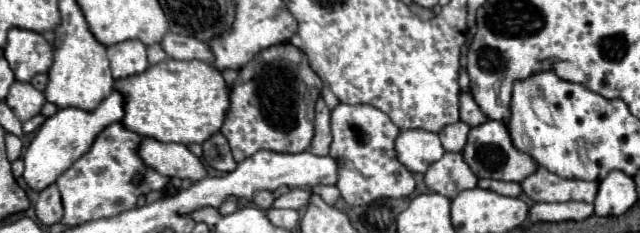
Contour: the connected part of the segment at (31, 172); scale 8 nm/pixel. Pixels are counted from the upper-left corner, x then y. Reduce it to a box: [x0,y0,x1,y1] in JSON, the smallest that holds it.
[24,89,126,191]

